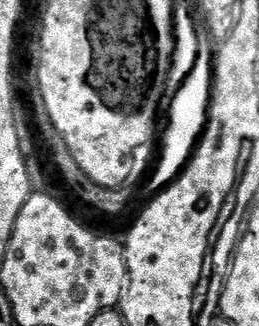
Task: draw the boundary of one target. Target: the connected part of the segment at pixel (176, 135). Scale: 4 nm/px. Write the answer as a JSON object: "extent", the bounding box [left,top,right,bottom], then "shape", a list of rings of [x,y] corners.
{"extent":[151,55,213,194],"shape":[[[200,55],[187,80],[170,97],[171,121],[167,124],[167,137],[163,140],[163,157],[154,165],[151,176],[152,193],[158,194],[178,177],[179,173],[187,166],[202,135],[207,127],[207,110],[211,102],[213,87],[213,60],[210,55]]]}

